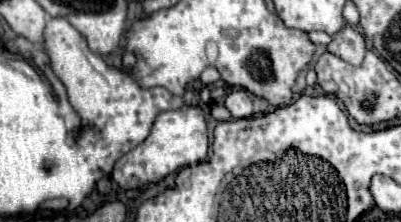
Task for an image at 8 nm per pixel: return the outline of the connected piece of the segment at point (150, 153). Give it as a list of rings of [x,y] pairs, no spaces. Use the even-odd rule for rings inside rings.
[[[183,107],[177,111],[165,111],[155,119],[151,135],[115,163],[111,177],[121,189],[137,189],[149,183],[159,183],[167,175],[177,173],[187,165],[205,161],[207,149],[209,149],[209,135],[205,115],[201,109]]]

